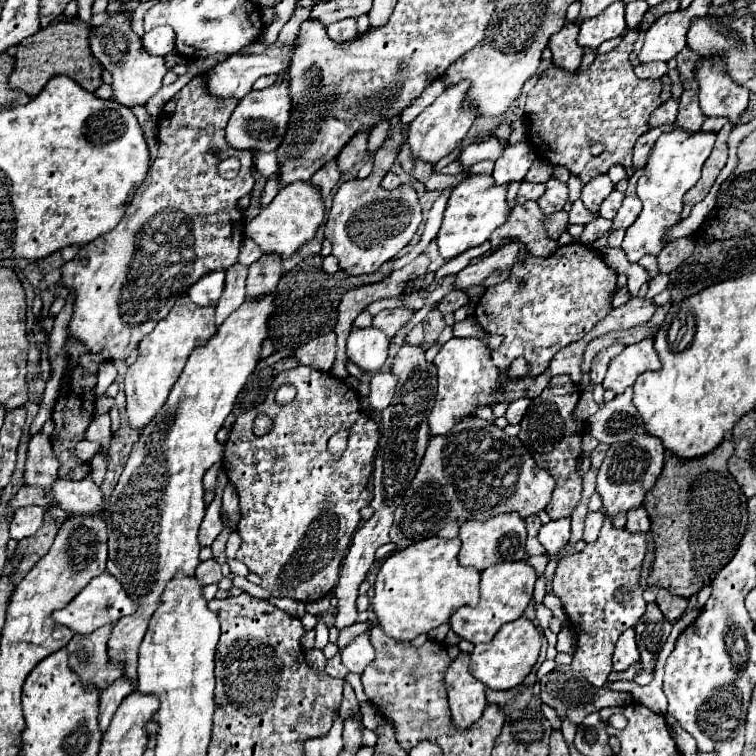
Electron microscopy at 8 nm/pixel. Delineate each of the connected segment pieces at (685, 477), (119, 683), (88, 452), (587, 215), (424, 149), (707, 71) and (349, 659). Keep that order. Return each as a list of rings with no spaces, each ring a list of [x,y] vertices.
[[[725,439],[719,447],[715,447],[707,455],[695,459],[681,459],[675,453],[671,453],[665,459],[663,471],[655,487],[643,499],[643,507],[647,509],[651,521],[651,535],[655,543],[655,559],[647,577],[647,585],[663,587],[679,597],[691,597],[703,585],[709,585],[713,577],[735,555],[747,531],[747,499],[741,495],[739,485],[735,483],[733,475],[727,471],[727,461],[731,453],[733,453],[733,441]]]
[[[119,677],[115,683],[111,683],[103,693],[101,693],[101,703],[99,703],[99,729],[101,733],[107,731],[111,717],[115,715],[115,709],[119,707],[119,703],[131,693],[131,685],[127,685],[127,681],[123,681],[123,677]]]
[[[79,441],[77,443],[77,447],[75,447],[75,457],[79,459],[79,461],[89,461],[93,455],[97,455],[101,451],[101,447],[99,447],[99,443],[91,443],[91,441]]]
[[[575,201],[573,207],[571,207],[571,213],[569,213],[569,221],[571,223],[583,223],[583,225],[589,223],[589,221],[593,221],[595,217],[597,217],[597,213],[593,215],[591,211],[587,211],[581,201]]]
[[[461,81],[461,85],[447,87],[443,91],[443,95],[439,95],[435,99],[433,105],[429,105],[425,111],[421,111],[417,115],[415,121],[411,121],[405,143],[409,145],[413,159],[421,159],[421,161],[427,161],[427,163],[437,163],[439,159],[443,159],[451,151],[455,151],[457,145],[465,139],[469,127],[475,121],[475,113],[461,111],[461,101],[463,101],[465,93],[467,93],[467,81]]]
[[[711,59],[701,61],[697,67],[697,81],[699,81],[699,103],[703,115],[707,117],[729,117],[731,123],[737,123],[741,113],[747,109],[749,91],[733,83],[725,75],[723,61]]]
[[[363,633],[355,641],[351,641],[345,649],[341,649],[341,663],[351,673],[363,673],[363,669],[375,659],[373,645],[369,643],[369,635]]]

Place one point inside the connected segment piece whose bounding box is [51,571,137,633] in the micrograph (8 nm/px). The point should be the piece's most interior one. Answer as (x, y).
(103, 601)

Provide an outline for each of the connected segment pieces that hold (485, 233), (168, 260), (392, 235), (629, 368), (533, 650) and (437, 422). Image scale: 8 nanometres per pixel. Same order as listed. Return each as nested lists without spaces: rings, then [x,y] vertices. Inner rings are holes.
[[[469,175],[465,181],[461,181],[447,201],[447,209],[443,215],[441,229],[437,233],[437,245],[443,259],[453,259],[461,255],[463,251],[481,245],[489,239],[489,235],[501,227],[509,217],[509,207],[505,201],[507,187],[495,187],[493,177],[489,175]]]
[[[189,81],[159,113],[159,155],[137,187],[119,225],[111,233],[81,247],[75,259],[63,263],[61,283],[69,291],[75,291],[75,305],[67,331],[83,343],[91,355],[127,359],[137,349],[139,341],[167,317],[175,301],[185,295],[193,283],[207,273],[225,271],[229,265],[237,263],[243,241],[243,217],[237,211],[237,201],[253,189],[255,179],[251,175],[253,153],[231,149],[225,143],[225,125],[233,109],[235,99],[215,101],[215,97],[207,97],[195,81]],[[231,155],[241,161],[239,175],[235,179],[221,179],[217,175],[217,163]]]
[[[395,125],[393,137],[387,139],[387,143],[375,153],[373,173],[363,181],[345,181],[335,193],[333,207],[325,223],[325,237],[333,243],[333,257],[339,261],[339,267],[349,275],[373,273],[383,263],[391,261],[413,239],[421,223],[421,207],[413,187],[401,185],[393,191],[387,191],[379,185],[381,177],[391,169],[401,141],[401,125]]]
[[[643,339],[631,347],[625,347],[611,363],[603,379],[603,387],[615,393],[623,393],[627,387],[633,387],[635,379],[649,369],[659,369],[661,361],[653,349],[653,339]]]
[[[519,617],[517,621],[505,623],[489,643],[475,645],[469,667],[471,675],[481,683],[485,683],[485,687],[489,689],[499,689],[499,691],[513,689],[529,675],[531,667],[539,657],[539,647],[541,647],[541,635],[537,627],[527,617]]]
[[[453,337],[449,339],[441,351],[435,357],[437,365],[437,397],[435,397],[435,407],[429,415],[429,427],[431,435],[443,435],[447,433],[461,417],[471,415],[473,407],[477,405],[493,405],[497,399],[493,391],[499,387],[499,369],[493,365],[489,359],[491,353],[489,349],[479,341],[479,339],[459,339]]]

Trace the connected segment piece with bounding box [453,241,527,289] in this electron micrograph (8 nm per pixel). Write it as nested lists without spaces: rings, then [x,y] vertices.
[[[507,243],[501,249],[493,251],[491,255],[483,257],[479,263],[467,265],[463,271],[455,275],[455,285],[453,289],[471,289],[475,285],[479,287],[489,287],[505,281],[509,277],[511,265],[515,259],[523,257],[527,251],[519,243]]]

